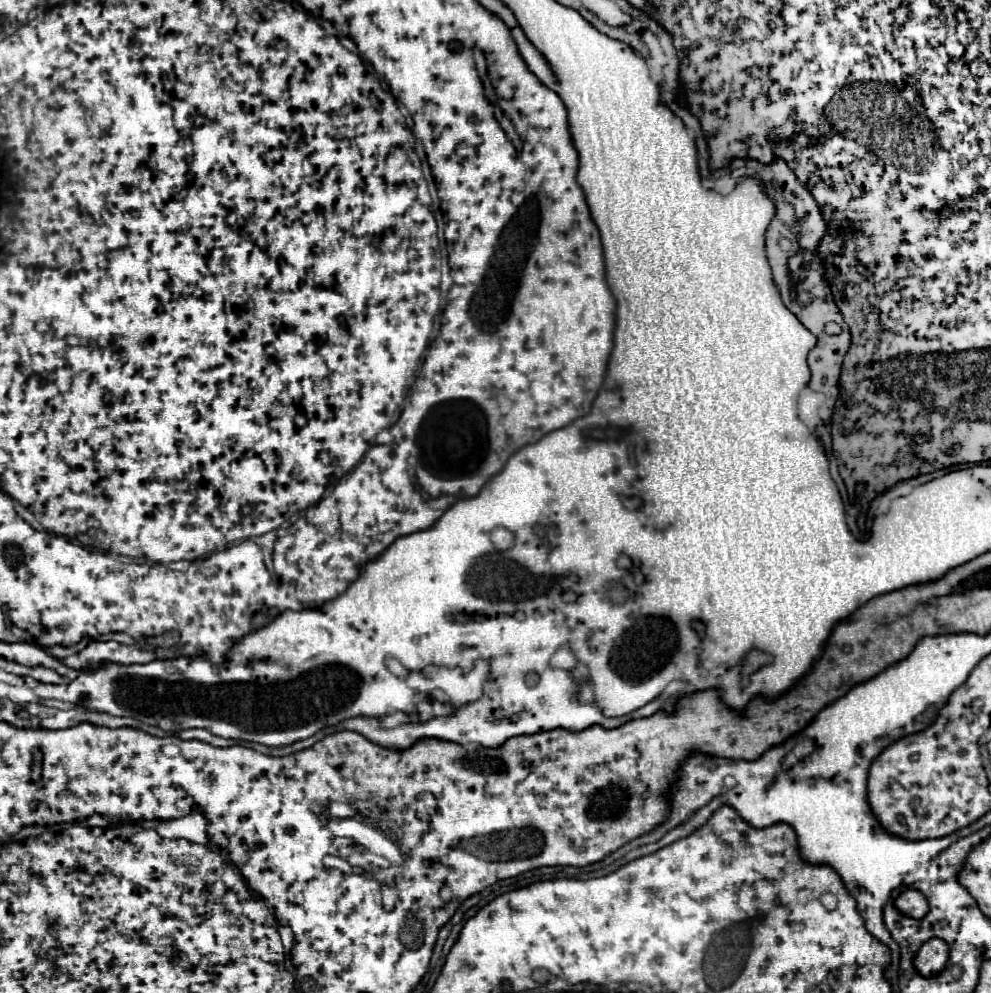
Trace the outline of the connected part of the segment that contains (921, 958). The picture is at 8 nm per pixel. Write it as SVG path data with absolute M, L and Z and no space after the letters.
M930 939L920 947L914 965L919 974L932 977L942 971L946 961L948 961L948 943L944 943L942 939Z

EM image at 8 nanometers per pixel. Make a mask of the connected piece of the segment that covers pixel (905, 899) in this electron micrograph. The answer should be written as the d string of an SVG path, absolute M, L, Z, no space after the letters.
M906 889L902 891L896 901L894 901L894 907L906 915L906 917L912 917L912 919L922 919L926 917L928 913L928 903L924 899L924 895L920 895L920 891L916 889Z

